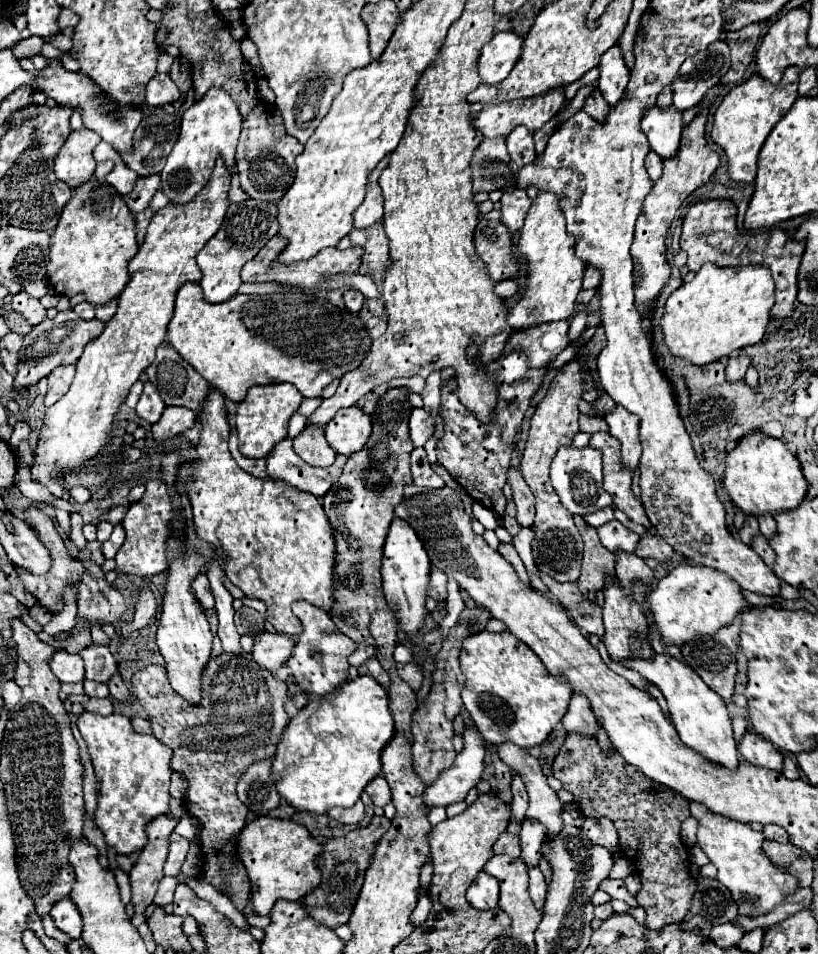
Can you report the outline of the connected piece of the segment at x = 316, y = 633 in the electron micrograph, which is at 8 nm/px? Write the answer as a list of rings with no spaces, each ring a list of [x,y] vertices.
[[[305,600],[293,602],[291,608],[303,624],[303,632],[293,648],[293,654],[285,662],[285,666],[291,670],[293,686],[297,690],[305,692],[307,696],[331,694],[341,682],[347,680],[347,670],[349,670],[347,656],[351,656],[355,652],[357,644],[337,630],[337,626],[333,624],[331,616],[325,610],[315,608]]]

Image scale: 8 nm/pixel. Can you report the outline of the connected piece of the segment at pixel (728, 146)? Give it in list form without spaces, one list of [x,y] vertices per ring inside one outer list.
[[[789,66],[783,72],[783,78],[779,84],[771,84],[763,80],[761,76],[751,76],[749,80],[733,86],[729,94],[721,100],[715,122],[711,128],[711,140],[721,146],[727,154],[727,174],[731,180],[739,184],[751,184],[757,174],[757,154],[773,130],[773,126],[787,114],[791,104],[797,98],[797,78],[799,70],[795,66]]]

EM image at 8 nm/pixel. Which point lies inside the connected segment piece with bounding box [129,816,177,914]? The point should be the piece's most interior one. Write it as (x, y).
(146, 872)

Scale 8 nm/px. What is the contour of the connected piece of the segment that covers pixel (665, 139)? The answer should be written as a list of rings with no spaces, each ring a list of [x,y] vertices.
[[[655,106],[653,110],[649,110],[649,114],[645,114],[641,130],[647,136],[651,150],[657,152],[663,160],[677,156],[683,130],[683,120],[679,110],[673,110],[673,106],[667,110],[659,110]]]

